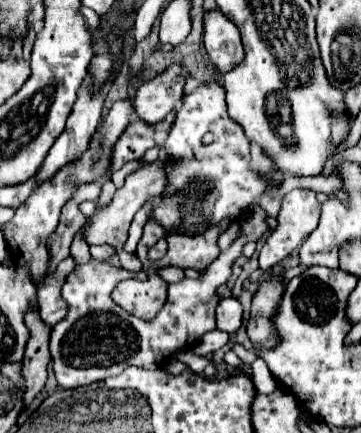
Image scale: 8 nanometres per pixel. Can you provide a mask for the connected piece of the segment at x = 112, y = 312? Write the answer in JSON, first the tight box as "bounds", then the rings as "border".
{"bounds":[50,205,268,389],"border":[[[252,205],[252,209],[248,209],[248,213],[244,215],[244,219],[240,221],[242,223],[242,237],[236,239],[232,243],[232,247],[228,251],[221,252],[215,261],[213,261],[206,271],[200,273],[198,279],[180,279],[176,283],[168,283],[168,297],[166,297],[166,303],[164,303],[164,309],[160,309],[160,313],[152,319],[152,321],[144,321],[144,319],[138,319],[130,313],[124,313],[122,307],[118,307],[112,299],[110,299],[110,293],[112,289],[122,281],[122,279],[140,279],[140,273],[130,273],[122,267],[114,267],[112,263],[108,261],[96,261],[96,259],[90,259],[88,263],[84,265],[78,265],[70,275],[68,275],[68,281],[64,281],[62,285],[62,297],[64,301],[68,303],[68,315],[52,329],[52,337],[50,337],[50,353],[52,353],[52,363],[54,363],[54,375],[56,375],[56,381],[62,389],[74,389],[74,387],[82,387],[82,385],[90,385],[94,381],[102,381],[106,377],[114,377],[114,375],[120,375],[126,367],[130,365],[136,365],[136,367],[142,367],[142,369],[158,369],[164,365],[164,361],[176,351],[176,349],[182,349],[182,347],[188,347],[190,341],[198,341],[204,333],[208,331],[214,331],[216,329],[216,317],[214,317],[214,311],[216,311],[216,305],[218,305],[218,287],[220,285],[226,285],[226,281],[232,277],[230,273],[230,267],[232,263],[240,257],[240,251],[242,247],[248,243],[248,241],[260,241],[262,235],[268,231],[266,227],[266,213],[258,207],[258,205]]]}

